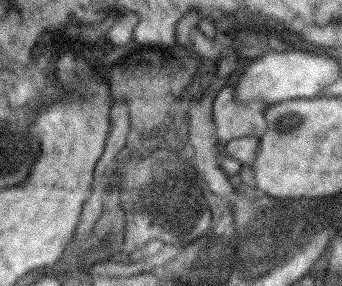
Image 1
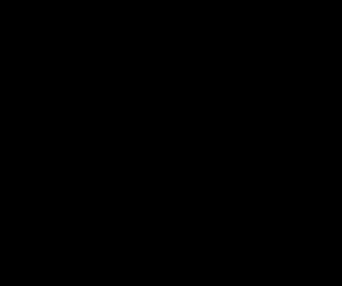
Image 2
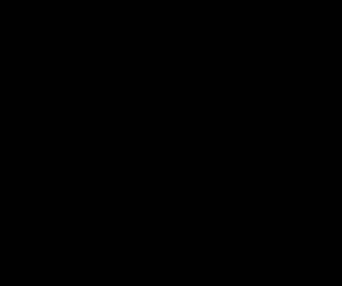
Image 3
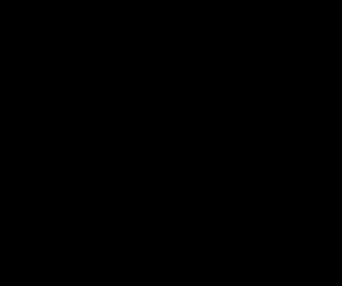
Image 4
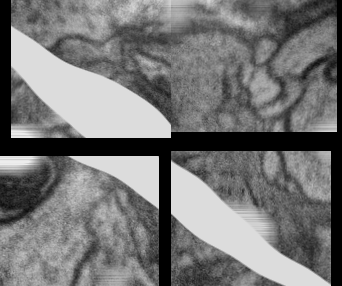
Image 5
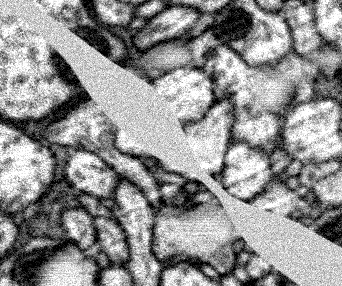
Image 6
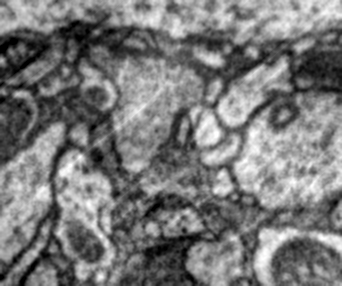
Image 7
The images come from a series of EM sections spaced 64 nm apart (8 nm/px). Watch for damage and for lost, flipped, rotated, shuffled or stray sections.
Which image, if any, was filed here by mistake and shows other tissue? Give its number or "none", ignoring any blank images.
6

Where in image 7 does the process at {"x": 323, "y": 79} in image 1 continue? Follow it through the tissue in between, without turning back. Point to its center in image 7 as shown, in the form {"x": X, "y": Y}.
{"x": 246, "y": 94}

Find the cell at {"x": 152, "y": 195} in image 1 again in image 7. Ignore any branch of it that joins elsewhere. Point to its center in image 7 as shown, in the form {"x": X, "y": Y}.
{"x": 182, "y": 223}

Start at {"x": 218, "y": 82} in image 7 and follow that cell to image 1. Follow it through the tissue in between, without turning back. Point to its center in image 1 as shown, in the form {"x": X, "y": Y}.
{"x": 227, "y": 63}

